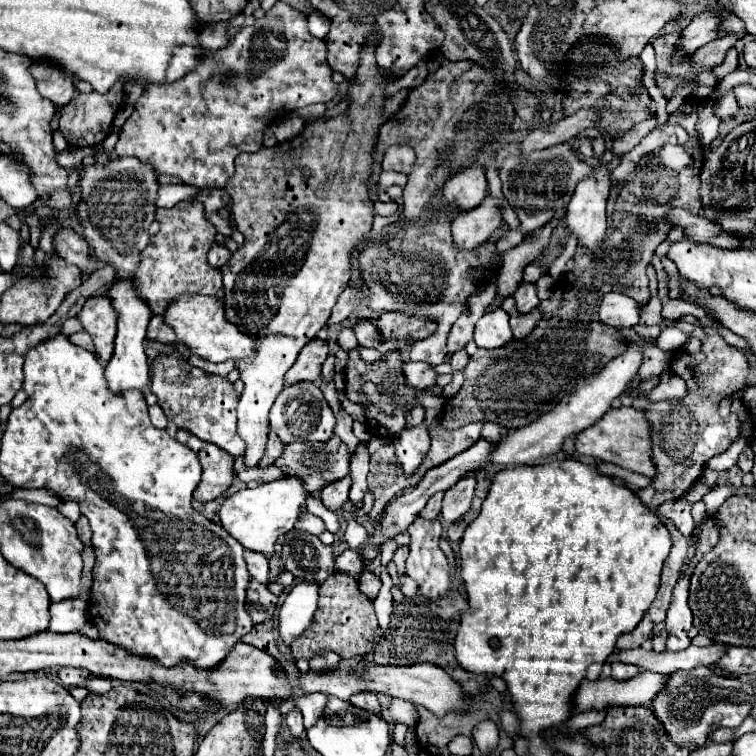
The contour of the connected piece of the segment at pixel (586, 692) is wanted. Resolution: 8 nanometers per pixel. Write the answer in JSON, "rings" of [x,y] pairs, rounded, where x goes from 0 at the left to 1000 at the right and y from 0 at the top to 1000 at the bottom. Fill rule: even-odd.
{"rings":[[[849,888],[833,901],[812,901],[812,898],[770,901],[762,917],[759,943],[812,933],[860,933],[868,917],[878,909],[878,903],[881,893],[862,888]]]}

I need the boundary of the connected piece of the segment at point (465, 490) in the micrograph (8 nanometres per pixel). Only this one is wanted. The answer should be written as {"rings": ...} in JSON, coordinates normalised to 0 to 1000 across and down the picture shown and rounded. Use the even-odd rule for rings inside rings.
{"rings":[[[632,618],[630,623],[614,628],[598,647],[593,647],[587,652],[587,663],[585,663],[585,684],[595,692],[606,689],[619,673],[622,673],[622,663],[627,657],[627,644],[632,636],[632,626],[638,623],[638,618]]]}

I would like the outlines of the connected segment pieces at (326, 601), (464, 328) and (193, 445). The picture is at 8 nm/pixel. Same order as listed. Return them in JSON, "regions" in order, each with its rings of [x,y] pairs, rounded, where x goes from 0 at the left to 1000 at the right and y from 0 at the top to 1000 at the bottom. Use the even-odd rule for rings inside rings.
{"regions":[[[[439,758],[423,779],[421,779],[421,806],[415,811],[415,821],[407,827],[407,832],[394,843],[384,858],[389,869],[413,872],[418,861],[442,861],[455,872],[484,866],[492,861],[492,845],[500,832],[500,821],[495,813],[495,800],[481,790],[481,784],[474,779],[474,769],[463,763],[460,758]]],[[[643,374],[635,388],[622,393],[624,401],[619,403],[619,409],[606,419],[606,425],[595,435],[595,443],[593,443],[593,464],[595,467],[603,467],[603,462],[614,462],[616,454],[624,451],[630,425],[643,414],[643,406],[653,398],[653,390],[656,390],[653,374]]],[[[235,567],[233,581],[262,602],[270,620],[267,636],[257,649],[257,660],[259,660],[257,673],[265,676],[270,684],[283,687],[288,679],[288,665],[283,660],[288,660],[307,642],[307,634],[310,634],[310,604],[296,599],[296,594],[257,578],[246,567]],[[272,663],[280,663],[280,665],[272,665]]]]}

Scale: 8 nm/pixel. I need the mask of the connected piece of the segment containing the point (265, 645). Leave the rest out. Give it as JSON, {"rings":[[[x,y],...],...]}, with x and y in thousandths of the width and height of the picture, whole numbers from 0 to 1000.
{"rings":[[[352,821],[352,824],[344,824],[344,827],[336,827],[336,832],[320,843],[323,851],[339,856],[339,858],[347,858],[352,864],[357,864],[360,869],[370,872],[373,877],[381,874],[370,858],[368,858],[368,845],[365,845],[365,835],[362,835],[362,824],[360,821]]]}

